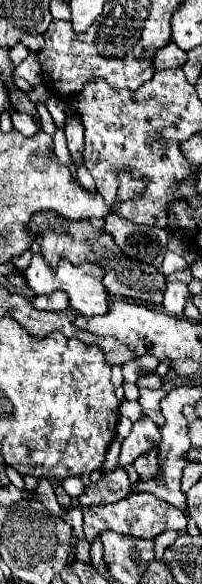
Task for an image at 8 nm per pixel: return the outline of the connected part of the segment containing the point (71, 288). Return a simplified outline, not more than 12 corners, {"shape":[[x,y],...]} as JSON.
{"shape":[[35,253],[27,285],[37,295],[65,291],[85,317],[109,311],[105,271],[61,261],[53,271]]}

